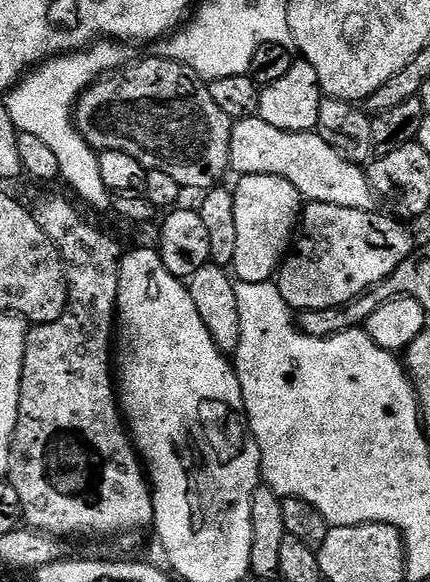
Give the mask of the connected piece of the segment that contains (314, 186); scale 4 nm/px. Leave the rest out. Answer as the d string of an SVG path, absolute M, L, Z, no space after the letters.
M260 117L235 123L230 140L230 166L237 175L265 174L284 177L308 202L334 204L338 208L372 210L378 202L367 173L357 163L343 158L315 132L286 132L266 124Z

